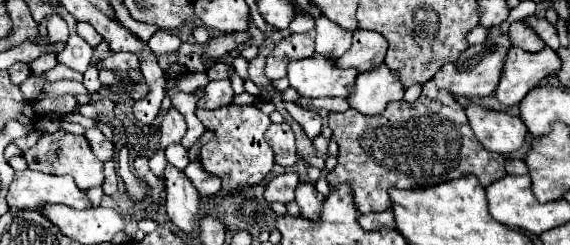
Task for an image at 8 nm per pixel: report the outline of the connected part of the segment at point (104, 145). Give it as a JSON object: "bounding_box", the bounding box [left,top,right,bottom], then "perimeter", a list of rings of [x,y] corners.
{"bounding_box":[85,129,115,161],"perimeter":[[[87,129],[85,137],[89,139],[91,149],[93,149],[93,153],[95,153],[97,159],[107,161],[107,159],[111,159],[115,155],[115,145],[99,129]]]}

